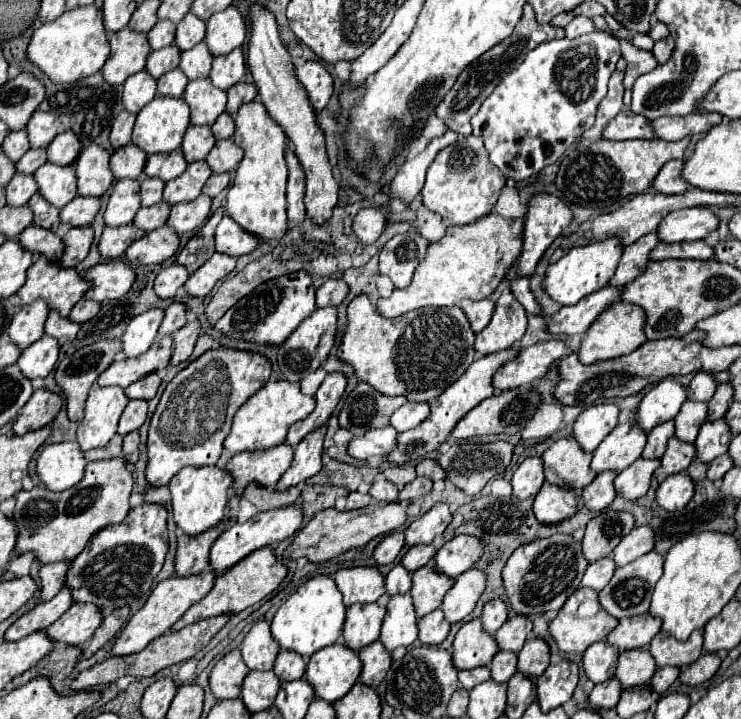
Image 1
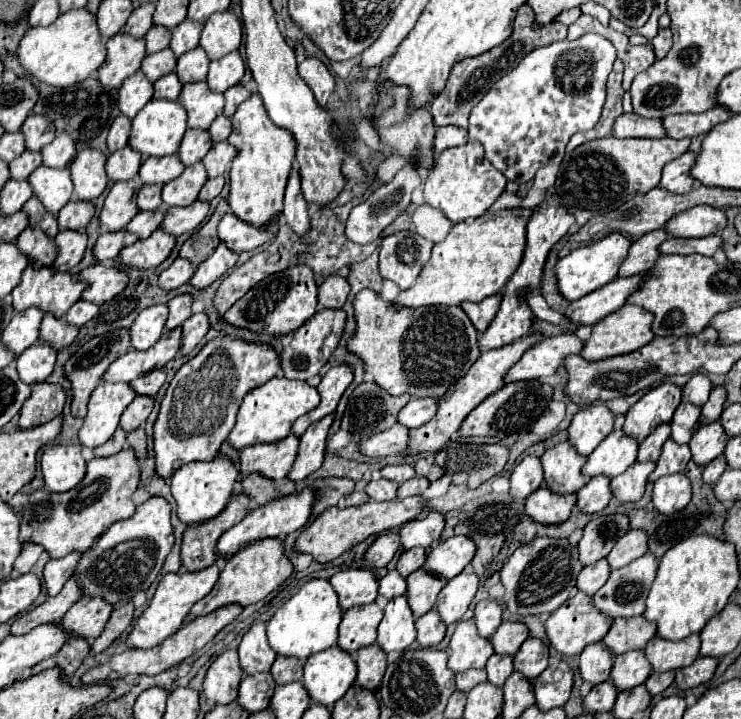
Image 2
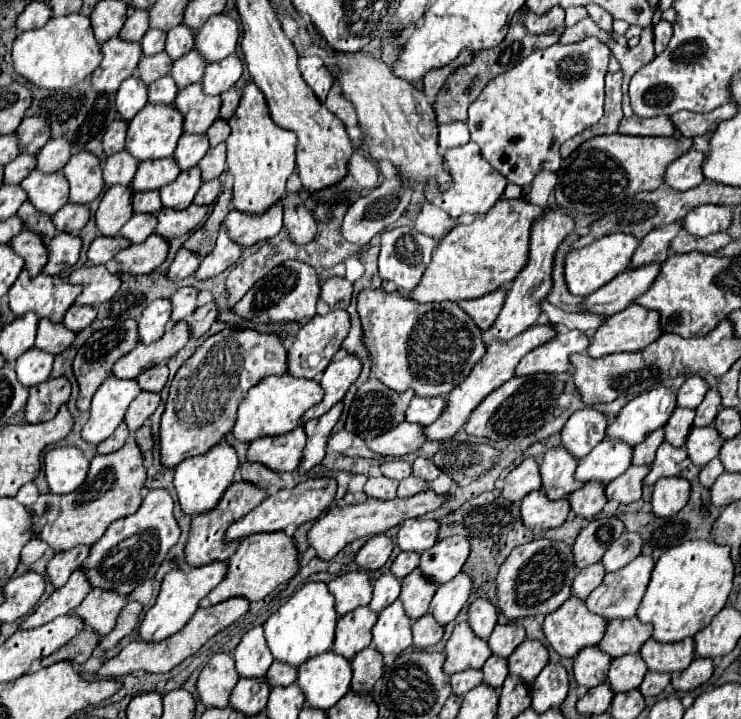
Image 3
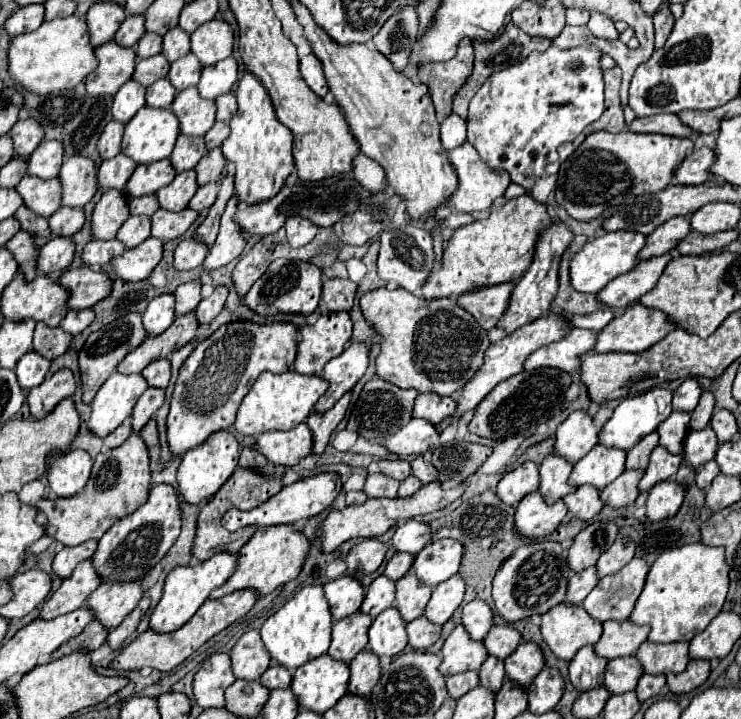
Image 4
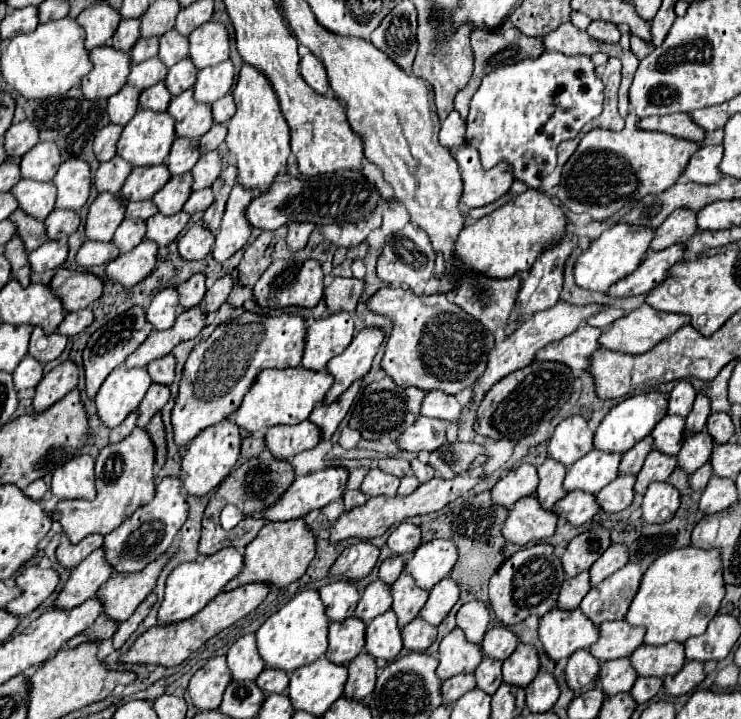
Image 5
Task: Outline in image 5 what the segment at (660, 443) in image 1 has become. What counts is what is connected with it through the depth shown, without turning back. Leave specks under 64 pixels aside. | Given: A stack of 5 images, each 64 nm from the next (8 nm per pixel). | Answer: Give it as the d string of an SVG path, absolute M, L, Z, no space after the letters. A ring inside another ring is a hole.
M646 436L644 440L640 440L634 448L630 448L626 454L622 454L622 462L620 462L620 470L618 474L636 474L640 472L642 464L644 464L644 458L648 456L648 452L652 450L652 438Z

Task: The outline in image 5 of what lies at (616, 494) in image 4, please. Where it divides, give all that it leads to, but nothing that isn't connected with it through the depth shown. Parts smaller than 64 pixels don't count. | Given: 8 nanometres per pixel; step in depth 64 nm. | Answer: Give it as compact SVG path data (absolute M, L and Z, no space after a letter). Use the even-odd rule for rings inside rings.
M618 476L608 486L604 486L596 494L596 504L600 506L600 510L612 514L628 508L634 498L634 492L632 492L634 480L636 480L634 476Z

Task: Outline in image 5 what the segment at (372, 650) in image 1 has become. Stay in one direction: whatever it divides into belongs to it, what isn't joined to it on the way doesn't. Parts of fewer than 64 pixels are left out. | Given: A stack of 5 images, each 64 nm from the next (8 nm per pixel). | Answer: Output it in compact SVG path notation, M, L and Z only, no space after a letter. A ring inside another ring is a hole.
M366 652L356 656L356 660L348 664L348 680L344 686L344 698L362 700L364 696L368 696L374 690L376 674L378 674L378 668Z

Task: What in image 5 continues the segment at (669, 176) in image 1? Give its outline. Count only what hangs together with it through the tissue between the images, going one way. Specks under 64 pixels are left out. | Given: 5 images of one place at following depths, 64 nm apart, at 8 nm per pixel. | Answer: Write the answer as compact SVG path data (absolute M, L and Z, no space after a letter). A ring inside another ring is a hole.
M702 146L692 160L688 162L684 174L688 176L688 181L698 182L698 184L712 184L724 178L720 172L720 158L724 156L722 146Z

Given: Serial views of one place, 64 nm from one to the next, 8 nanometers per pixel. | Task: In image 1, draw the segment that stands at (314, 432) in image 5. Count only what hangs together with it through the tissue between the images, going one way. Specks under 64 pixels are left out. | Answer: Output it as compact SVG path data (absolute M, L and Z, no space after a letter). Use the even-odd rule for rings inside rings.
M278 444L276 448L266 448L260 452L240 452L230 458L226 470L234 476L234 492L242 494L244 486L258 482L264 486L276 486L280 476L288 470L294 458L294 448L290 444Z

